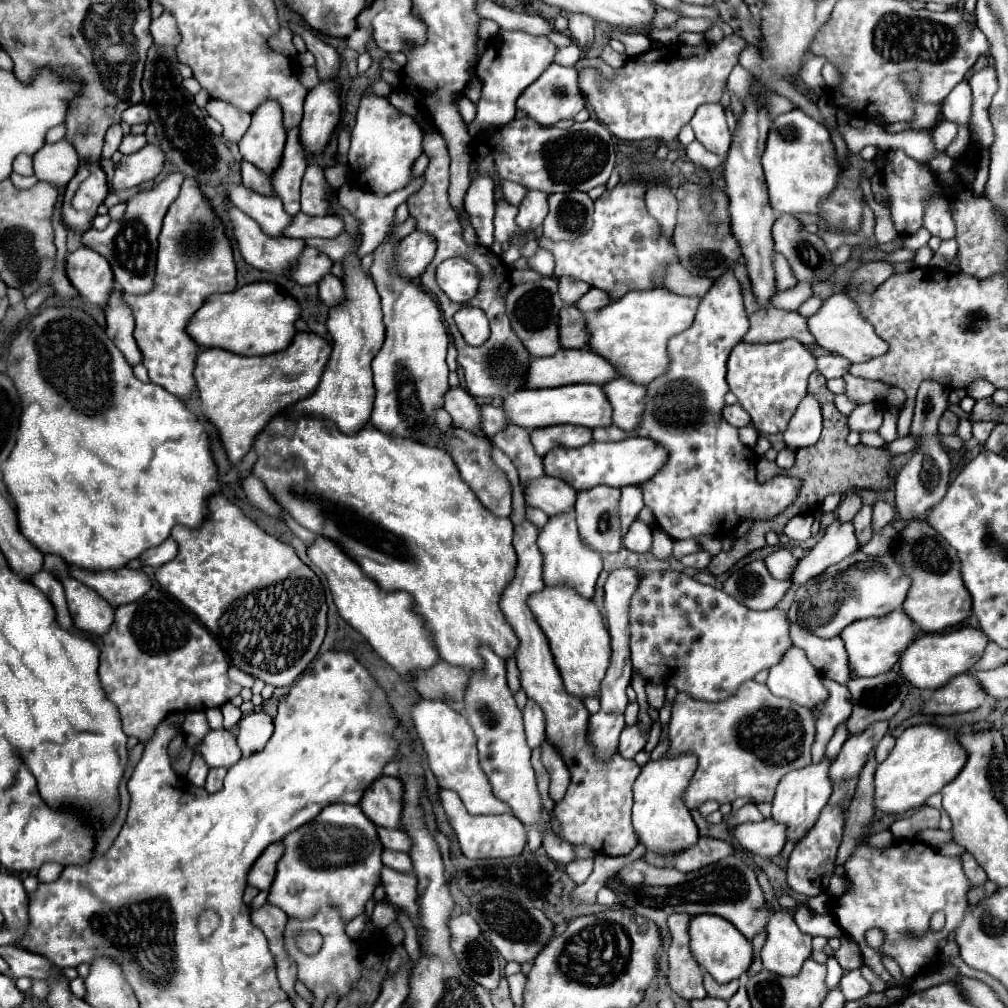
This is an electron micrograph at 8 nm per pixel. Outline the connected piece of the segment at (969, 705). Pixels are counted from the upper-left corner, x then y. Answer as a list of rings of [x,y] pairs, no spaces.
[[[956,675],[944,687],[932,691],[924,701],[924,715],[956,715],[978,709],[986,701],[986,693],[980,689],[974,675]]]

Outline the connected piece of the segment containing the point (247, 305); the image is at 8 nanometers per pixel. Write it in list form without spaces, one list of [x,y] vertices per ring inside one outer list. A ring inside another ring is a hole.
[[[250,283],[232,293],[210,295],[194,313],[186,331],[198,347],[220,347],[236,355],[270,355],[292,341],[294,321],[300,317],[300,307],[292,297],[282,295],[274,283]]]

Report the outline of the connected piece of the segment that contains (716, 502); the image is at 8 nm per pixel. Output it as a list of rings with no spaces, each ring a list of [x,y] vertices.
[[[728,271],[724,277],[714,281],[712,289],[700,301],[692,327],[680,335],[674,335],[668,341],[668,357],[670,357],[668,371],[646,385],[644,413],[640,417],[640,425],[634,431],[634,435],[648,437],[658,445],[662,445],[668,453],[668,459],[652,479],[642,483],[640,489],[644,493],[646,507],[654,513],[656,523],[672,539],[688,539],[702,533],[728,537],[736,529],[742,517],[752,517],[752,519],[776,517],[792,503],[796,491],[800,489],[800,481],[790,479],[786,475],[778,475],[768,483],[758,485],[754,467],[758,455],[754,453],[754,449],[742,445],[742,441],[738,439],[738,429],[726,423],[722,417],[722,409],[726,405],[724,395],[728,393],[726,359],[732,347],[742,341],[746,331],[748,331],[748,313],[744,311],[740,285],[734,273]]]

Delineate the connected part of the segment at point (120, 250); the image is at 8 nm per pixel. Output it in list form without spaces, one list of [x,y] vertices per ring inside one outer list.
[[[184,173],[164,175],[164,179],[158,185],[154,185],[146,191],[138,191],[136,195],[132,195],[126,201],[126,211],[124,211],[122,219],[112,221],[104,231],[90,229],[82,235],[82,243],[86,247],[98,251],[102,257],[108,259],[108,263],[114,271],[114,279],[122,287],[122,291],[142,295],[152,289],[160,223],[168,211],[168,205],[178,197],[182,181],[184,181]]]

